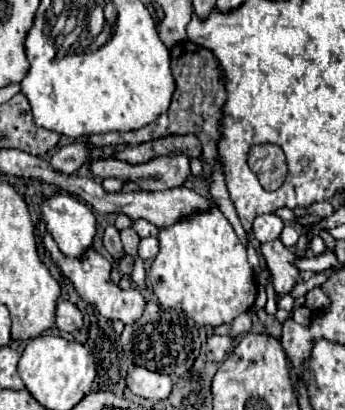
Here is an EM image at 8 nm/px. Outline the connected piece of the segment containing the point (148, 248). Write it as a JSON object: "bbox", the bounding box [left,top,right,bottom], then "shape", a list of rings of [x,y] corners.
{"bbox":[138,238,158,260],"shape":[[[142,238],[138,254],[142,260],[152,260],[158,254],[158,240],[156,238]]]}

